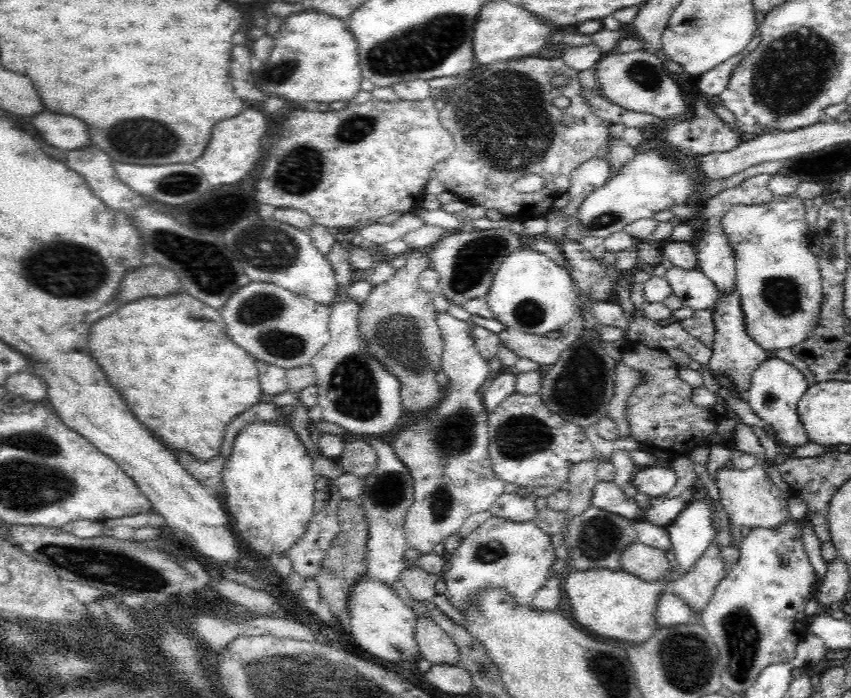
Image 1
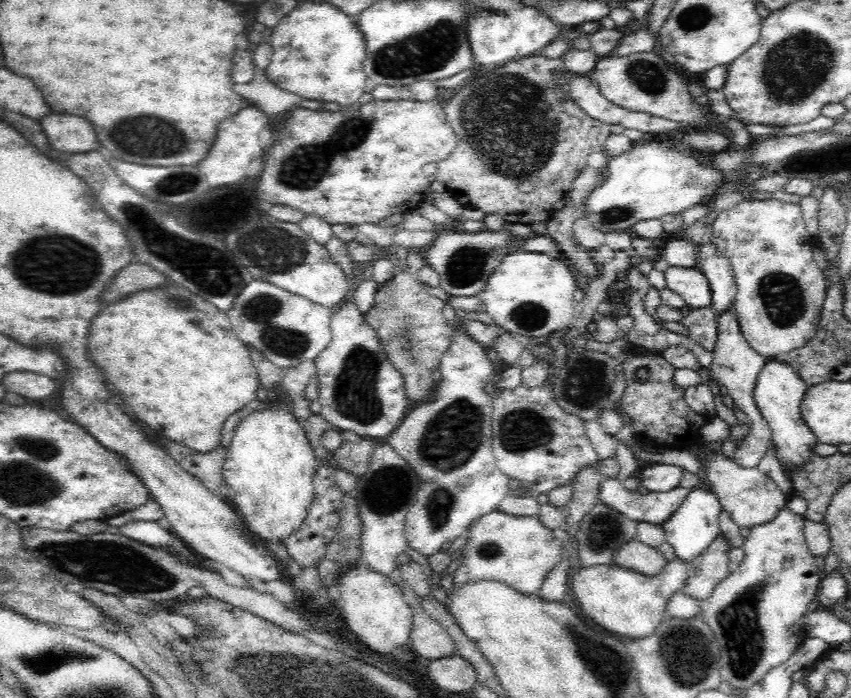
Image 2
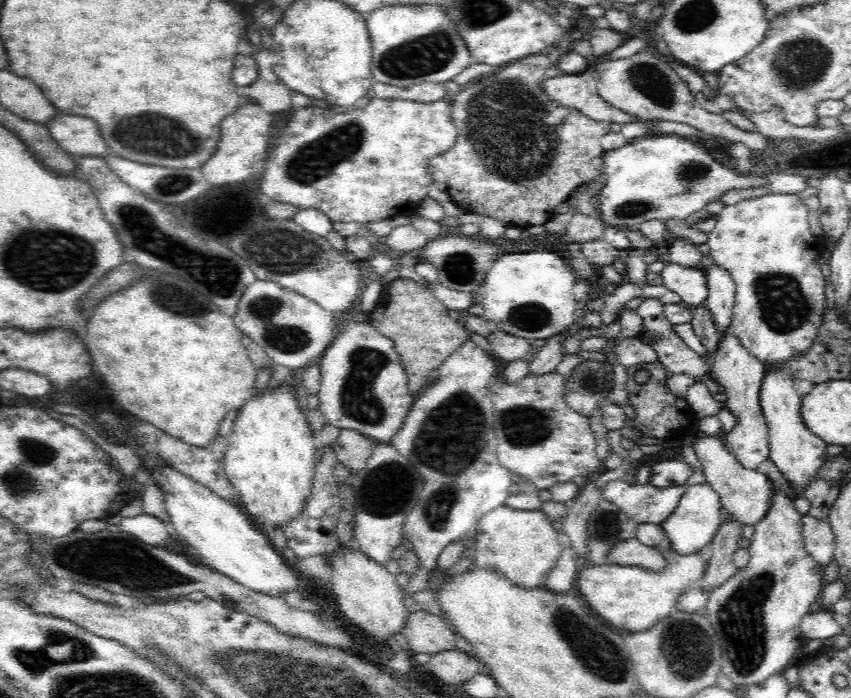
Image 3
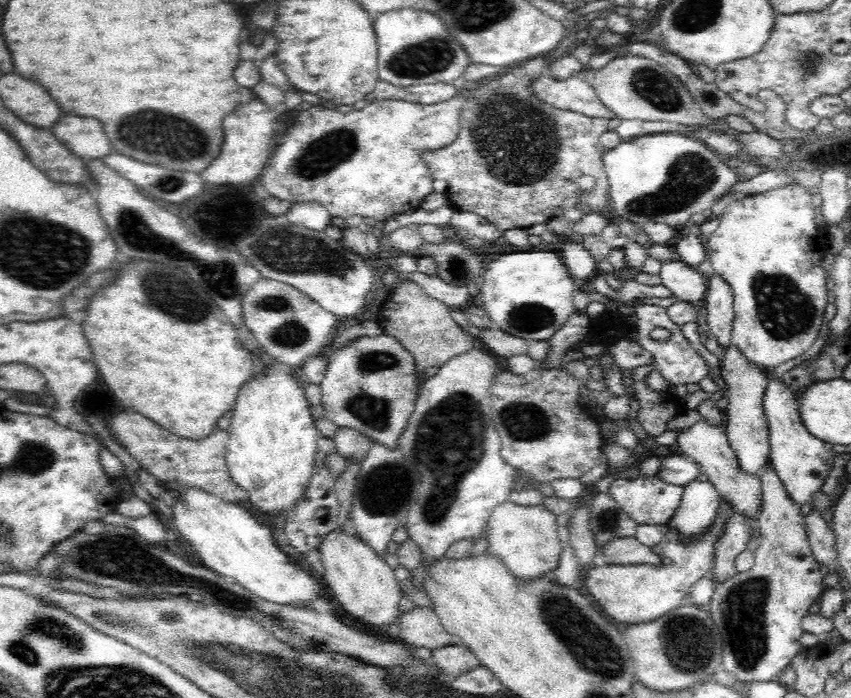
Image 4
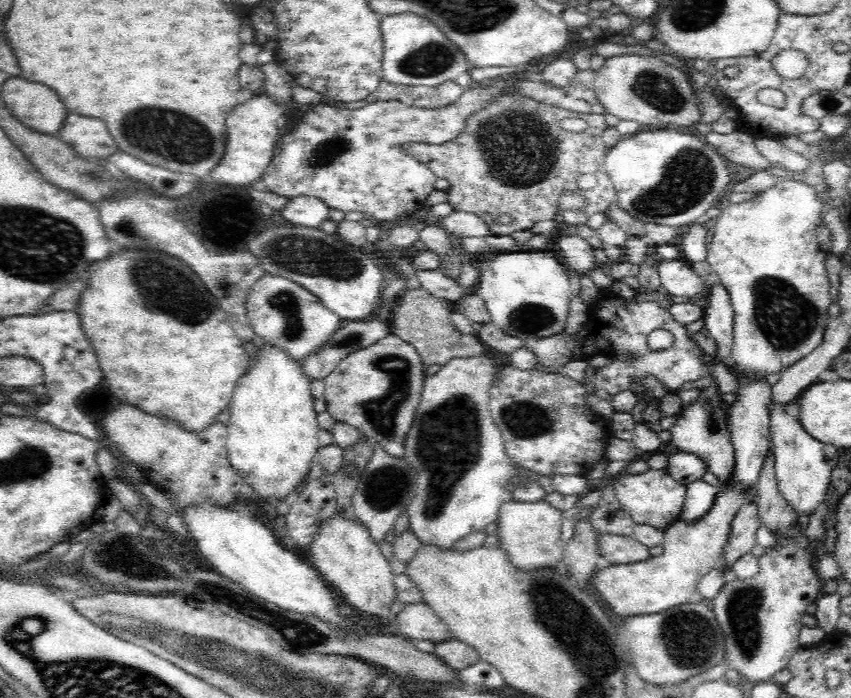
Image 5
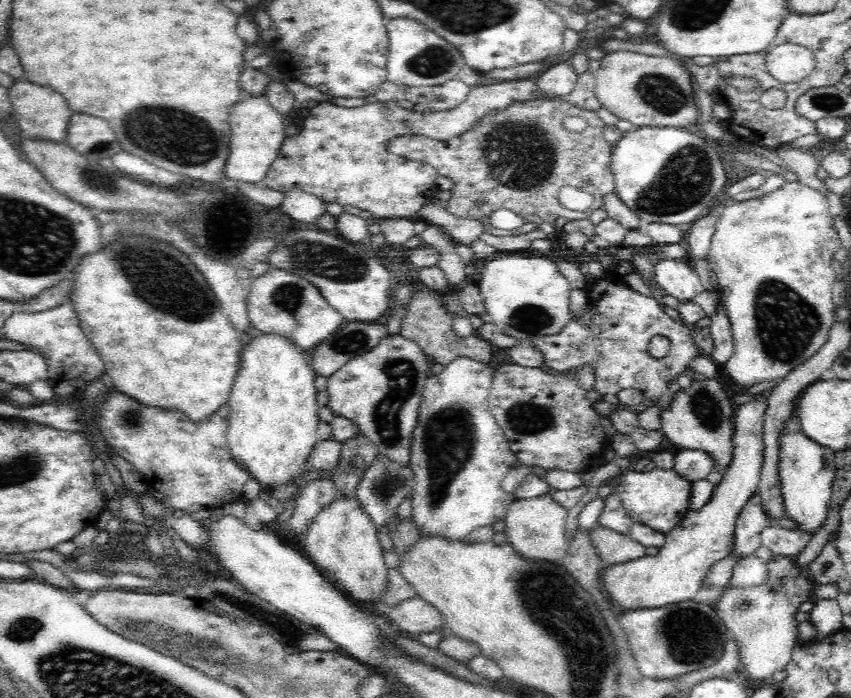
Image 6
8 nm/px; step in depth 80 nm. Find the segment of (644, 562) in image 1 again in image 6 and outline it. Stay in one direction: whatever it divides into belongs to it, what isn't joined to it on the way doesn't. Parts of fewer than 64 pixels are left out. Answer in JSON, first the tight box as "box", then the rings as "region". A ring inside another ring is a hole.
{"box":[590,524,647,565],"region":[[[594,524],[590,529],[592,545],[606,565],[616,565],[646,556],[647,547],[629,535],[620,534],[600,524]]]}

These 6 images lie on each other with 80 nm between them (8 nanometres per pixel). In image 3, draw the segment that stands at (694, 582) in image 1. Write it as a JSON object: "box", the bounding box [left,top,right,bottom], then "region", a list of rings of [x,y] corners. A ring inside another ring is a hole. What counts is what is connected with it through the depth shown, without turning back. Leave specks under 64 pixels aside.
{"box":[698,519,748,593],"region":[[[736,519],[724,521],[711,542],[712,557],[708,560],[704,576],[698,583],[699,588],[711,593],[714,588],[728,582],[739,571],[733,564],[733,555],[739,550],[741,540],[748,533],[745,526]]]}

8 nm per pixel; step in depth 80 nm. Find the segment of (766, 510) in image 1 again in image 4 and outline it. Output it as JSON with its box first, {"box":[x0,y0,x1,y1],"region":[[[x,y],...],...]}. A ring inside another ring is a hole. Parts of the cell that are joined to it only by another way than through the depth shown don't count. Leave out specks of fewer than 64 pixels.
{"box":[677,417,762,518],"region":[[[703,417],[696,425],[678,430],[677,445],[686,456],[694,459],[700,472],[707,475],[708,480],[720,493],[721,500],[738,513],[755,518],[760,510],[762,487],[759,475],[748,474],[739,468],[739,460],[732,450],[723,423],[710,424]]]}

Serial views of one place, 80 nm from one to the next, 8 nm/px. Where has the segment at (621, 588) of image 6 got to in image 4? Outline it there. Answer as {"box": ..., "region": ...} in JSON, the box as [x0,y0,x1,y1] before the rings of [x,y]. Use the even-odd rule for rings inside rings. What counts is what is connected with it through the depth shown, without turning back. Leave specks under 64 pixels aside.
{"box":[582,344,771,625],"region":[[[730,344],[730,346],[724,350],[724,354],[722,354],[720,358],[720,363],[720,377],[724,380],[723,383],[726,384],[726,395],[729,398],[728,406],[726,410],[724,410],[727,415],[727,421],[723,423],[728,442],[738,457],[739,468],[748,474],[759,475],[762,468],[769,461],[771,448],[769,443],[769,422],[768,419],[766,419],[763,405],[764,394],[766,394],[766,386],[768,386],[770,374],[768,371],[752,364],[733,344]],[[719,508],[712,528],[692,544],[685,544],[677,530],[669,528],[660,545],[664,550],[660,566],[616,564],[591,567],[586,572],[582,583],[594,601],[601,606],[601,610],[604,610],[604,614],[614,618],[616,622],[631,625],[654,620],[656,616],[662,616],[685,603],[693,584],[713,570],[715,547],[724,533],[726,512],[728,510]]]}

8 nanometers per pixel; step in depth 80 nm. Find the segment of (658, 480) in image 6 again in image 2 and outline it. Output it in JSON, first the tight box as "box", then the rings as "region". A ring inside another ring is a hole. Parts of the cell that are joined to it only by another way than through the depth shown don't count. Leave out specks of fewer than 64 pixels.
{"box":[600,478,689,525],"region":[[[604,478],[600,484],[600,503],[637,523],[662,525],[680,508],[689,491],[680,485],[668,492],[632,491],[616,478]]]}

